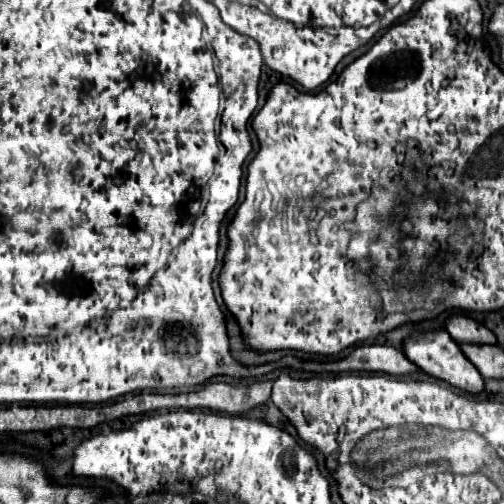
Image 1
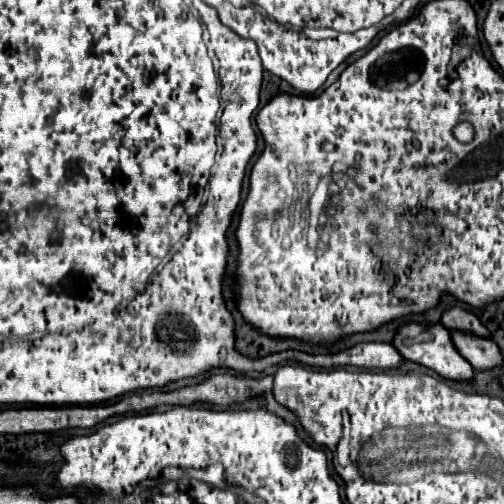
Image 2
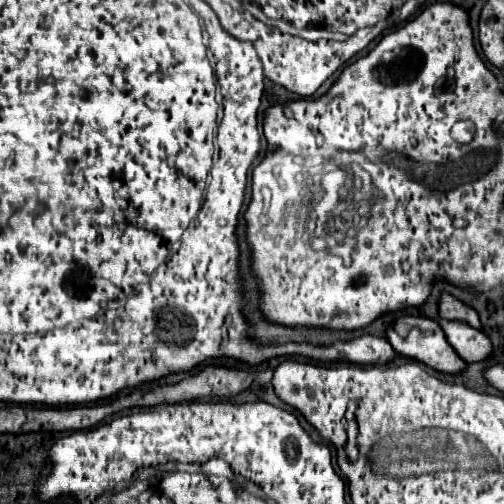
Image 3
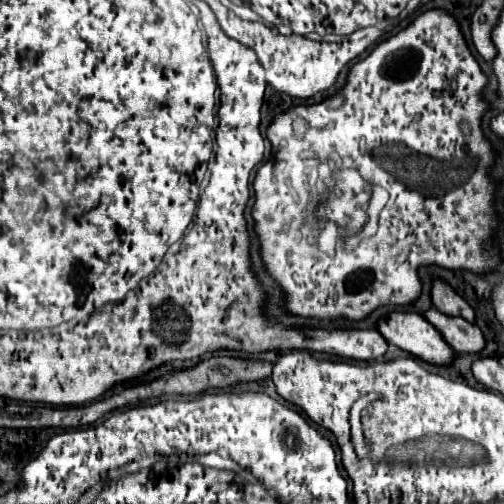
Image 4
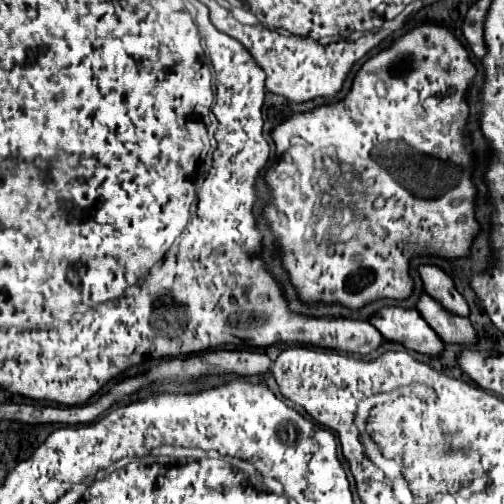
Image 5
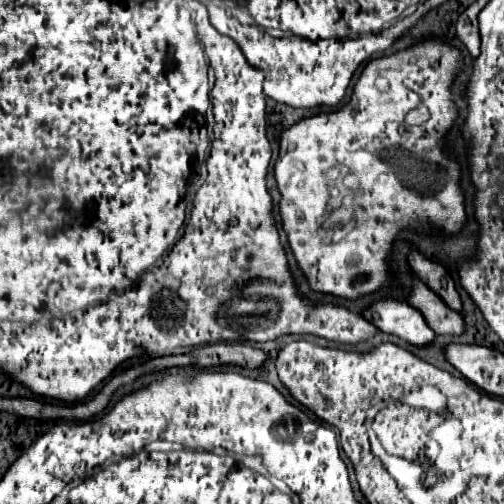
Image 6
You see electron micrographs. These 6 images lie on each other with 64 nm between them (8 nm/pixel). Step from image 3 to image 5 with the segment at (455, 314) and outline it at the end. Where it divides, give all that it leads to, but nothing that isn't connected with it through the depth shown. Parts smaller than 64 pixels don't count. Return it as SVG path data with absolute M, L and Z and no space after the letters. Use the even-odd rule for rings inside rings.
M420 264L418 272L420 272L420 278L424 282L424 290L434 300L438 300L452 314L468 316L468 304L466 304L466 300L458 294L458 290L454 288L452 278L442 268L432 266L432 264Z

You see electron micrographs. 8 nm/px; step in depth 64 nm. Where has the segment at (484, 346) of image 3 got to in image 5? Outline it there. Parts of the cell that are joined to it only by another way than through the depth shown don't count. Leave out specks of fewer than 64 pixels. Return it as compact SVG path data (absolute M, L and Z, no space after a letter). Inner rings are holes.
M422 292L416 304L422 318L430 324L430 328L448 344L474 344L476 332L468 318L460 318L456 314L450 314L446 308L442 308L438 302L432 302L432 298Z

